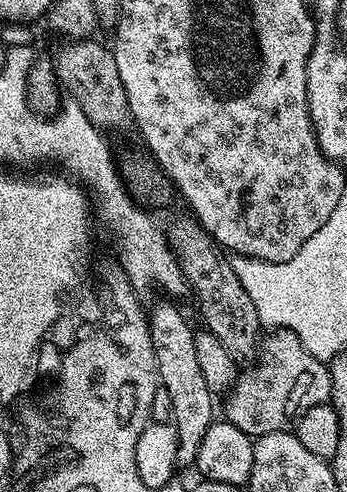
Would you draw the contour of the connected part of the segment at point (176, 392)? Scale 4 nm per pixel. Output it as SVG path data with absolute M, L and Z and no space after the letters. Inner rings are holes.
M170 299L163 300L155 309L150 309L149 323L151 325L151 341L153 342L153 354L155 355L155 368L159 371L158 383L169 394L170 405L172 406L170 423L174 425L177 438L176 462L179 466L194 465L197 458L197 450L201 450L201 438L205 438L205 430L216 419L217 404L214 404L213 394L205 386L205 378L201 378L201 366L197 362L197 346L195 345L196 329L191 328L189 321L183 317L181 309L177 308Z

